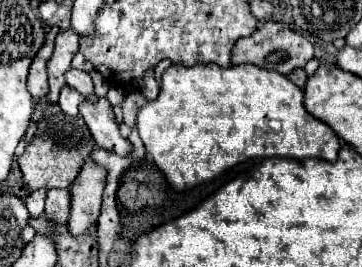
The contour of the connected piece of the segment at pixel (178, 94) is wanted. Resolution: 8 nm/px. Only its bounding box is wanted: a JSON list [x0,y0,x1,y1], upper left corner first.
[135,64,341,190]

